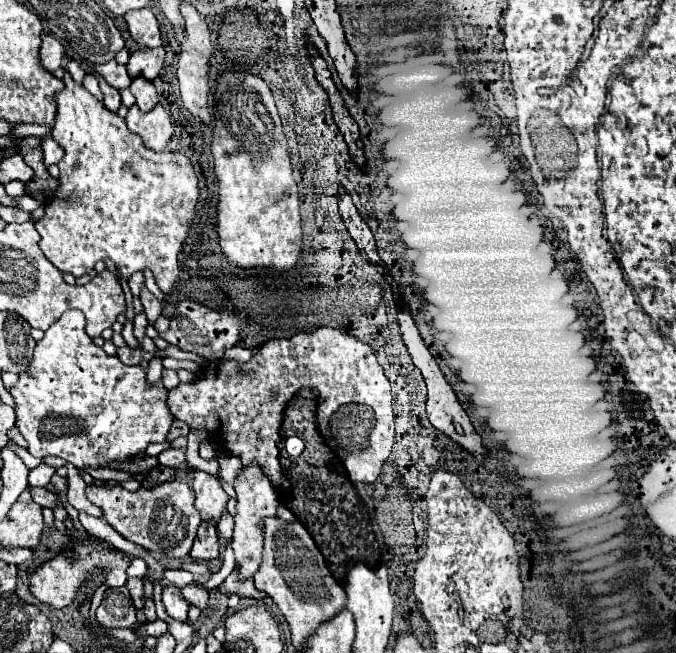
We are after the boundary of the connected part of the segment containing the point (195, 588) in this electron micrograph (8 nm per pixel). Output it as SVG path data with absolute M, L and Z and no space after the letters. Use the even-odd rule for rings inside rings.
M188 584L182 588L182 596L186 598L188 604L192 606L198 606L200 610L206 608L206 602L208 602L208 592L204 588L200 588L198 584Z

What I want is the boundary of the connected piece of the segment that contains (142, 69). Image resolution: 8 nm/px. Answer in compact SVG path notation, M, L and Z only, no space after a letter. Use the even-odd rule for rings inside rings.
M160 46L160 48L142 48L142 50L136 50L132 52L130 56L130 62L126 64L128 68L128 74L130 78L136 78L136 76L144 76L148 80L154 80L162 66L164 66L164 56L166 56L166 50Z

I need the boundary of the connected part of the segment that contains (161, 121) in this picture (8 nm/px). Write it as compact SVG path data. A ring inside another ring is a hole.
M136 104L130 106L126 124L134 134L142 138L144 146L148 146L154 152L164 150L174 134L172 122L160 104L154 106L150 112L142 112Z

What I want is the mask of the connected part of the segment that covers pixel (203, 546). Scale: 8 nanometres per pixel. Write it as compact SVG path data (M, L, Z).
M202 522L196 542L190 550L190 558L194 560L212 560L218 558L218 534L214 522Z

